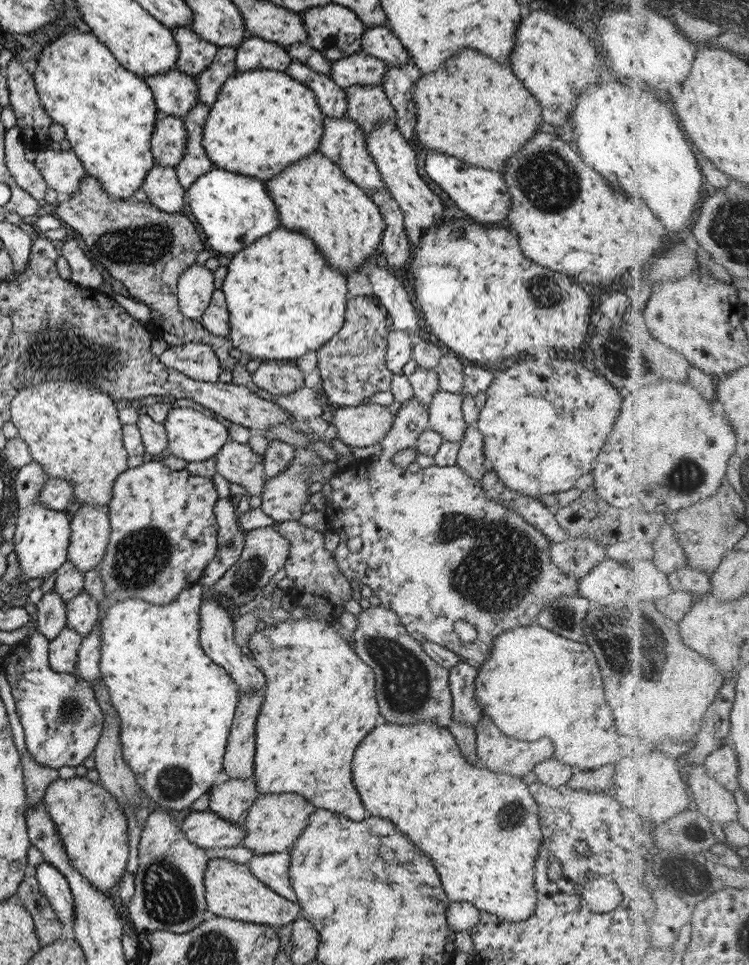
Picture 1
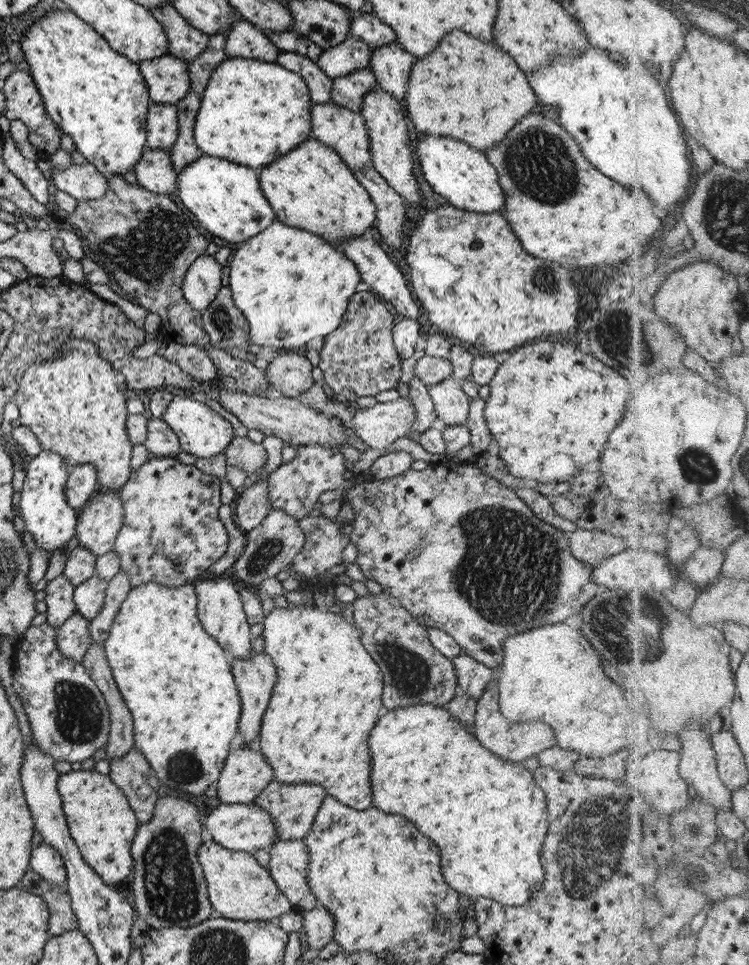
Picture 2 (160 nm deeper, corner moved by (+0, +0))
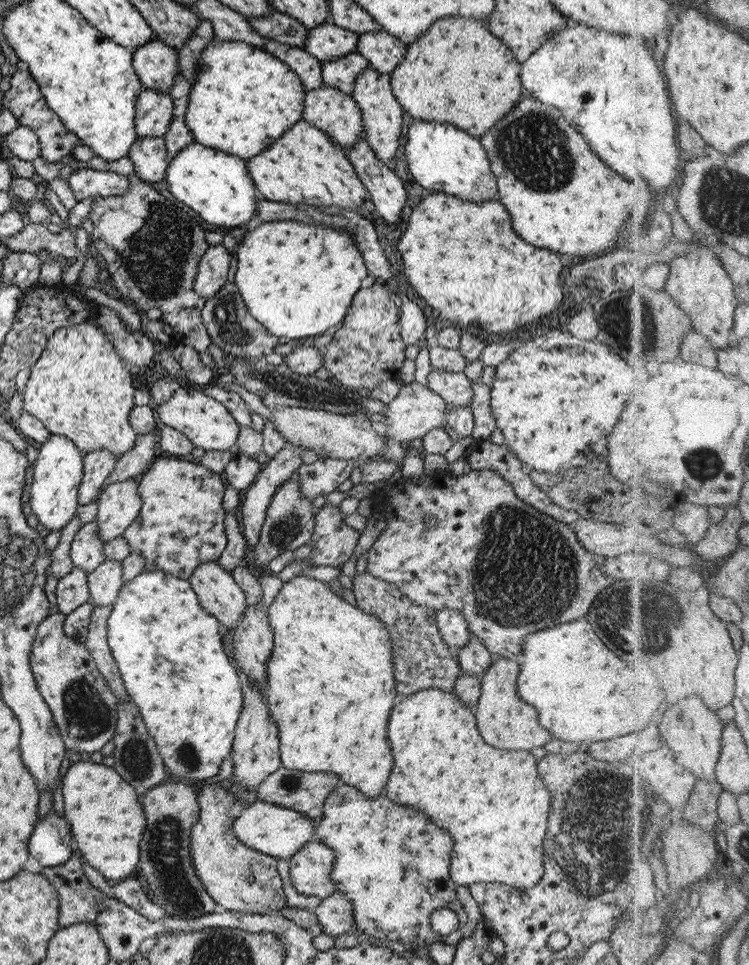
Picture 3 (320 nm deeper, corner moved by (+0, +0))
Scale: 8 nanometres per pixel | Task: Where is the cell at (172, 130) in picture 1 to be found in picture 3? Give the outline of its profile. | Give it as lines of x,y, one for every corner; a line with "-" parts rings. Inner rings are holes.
145,89
134,100
134,131
137,137
162,137
172,117
167,93

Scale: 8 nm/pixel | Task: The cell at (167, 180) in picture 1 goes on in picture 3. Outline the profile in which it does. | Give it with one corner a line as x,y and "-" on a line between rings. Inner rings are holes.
137,137
126,156
133,165
133,174
144,183
159,183
165,178
167,163
171,159
166,151
163,137

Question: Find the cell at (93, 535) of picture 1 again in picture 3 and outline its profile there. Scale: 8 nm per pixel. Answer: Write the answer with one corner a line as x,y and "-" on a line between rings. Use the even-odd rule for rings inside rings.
136,478
105,485
98,495
96,528
103,544
114,539
139,515
141,499

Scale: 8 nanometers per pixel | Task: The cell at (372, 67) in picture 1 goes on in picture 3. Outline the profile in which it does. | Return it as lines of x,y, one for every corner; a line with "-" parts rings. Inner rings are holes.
332,22
318,24
307,30
307,40
302,48
319,62
337,59
356,52
358,34
343,30

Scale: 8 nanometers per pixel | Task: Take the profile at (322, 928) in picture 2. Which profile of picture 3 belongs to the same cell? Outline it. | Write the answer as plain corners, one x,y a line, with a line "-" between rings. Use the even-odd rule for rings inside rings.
331,894
321,899
321,904
313,910
321,934
335,938
348,933
353,928
353,911
351,904
343,894

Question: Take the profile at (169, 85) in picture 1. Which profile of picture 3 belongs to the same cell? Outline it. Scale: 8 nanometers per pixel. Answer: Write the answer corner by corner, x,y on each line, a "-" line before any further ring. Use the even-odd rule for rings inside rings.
155,40
131,51
132,67
143,88
167,93
178,73
176,50

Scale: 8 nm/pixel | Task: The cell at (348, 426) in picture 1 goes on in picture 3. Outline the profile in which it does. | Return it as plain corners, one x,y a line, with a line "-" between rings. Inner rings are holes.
415,381
402,384
397,396
385,406
385,413
381,415
387,424
387,431
384,434
385,440
404,444
406,441
421,439
430,430
437,427
442,428
446,424
445,418
448,412
449,408
445,402
426,386
421,386

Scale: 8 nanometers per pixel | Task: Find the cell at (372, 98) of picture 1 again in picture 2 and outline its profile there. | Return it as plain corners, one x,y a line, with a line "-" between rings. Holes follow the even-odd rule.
357,69
345,76
332,79
330,100
351,112
360,112
362,96
371,89
379,88
374,74
367,69

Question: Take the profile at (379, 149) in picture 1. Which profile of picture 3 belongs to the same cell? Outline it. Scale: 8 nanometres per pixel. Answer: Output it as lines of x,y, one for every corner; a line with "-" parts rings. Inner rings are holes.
371,66
365,67
356,77
351,91
352,99
359,107
363,138
372,148
375,156
387,166
393,169
395,152
399,146
399,134
401,134
401,114
404,110
402,106
395,100
390,87
390,75
380,73

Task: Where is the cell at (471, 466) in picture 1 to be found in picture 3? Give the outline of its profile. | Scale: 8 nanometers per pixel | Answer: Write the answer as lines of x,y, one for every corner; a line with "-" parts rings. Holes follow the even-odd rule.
480,378
470,384
472,389
472,402
470,403
471,418
473,418
472,431
473,440
489,439
489,436
496,428
495,419
489,410
490,388
483,384

